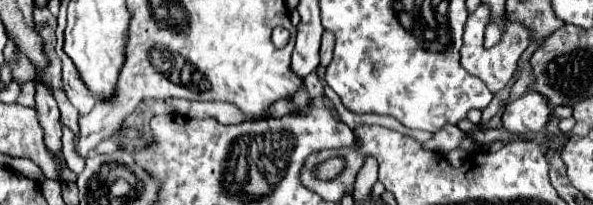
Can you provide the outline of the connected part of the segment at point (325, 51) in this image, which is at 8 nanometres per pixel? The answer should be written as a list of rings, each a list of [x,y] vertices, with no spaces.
[[[330,31],[322,33],[322,47],[320,47],[320,65],[326,67],[332,61],[332,49],[334,49],[334,35]]]

